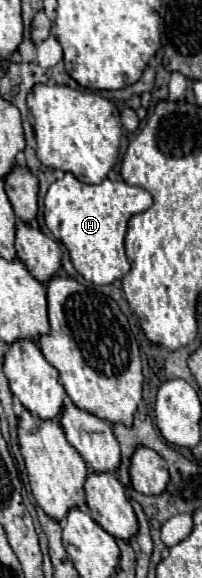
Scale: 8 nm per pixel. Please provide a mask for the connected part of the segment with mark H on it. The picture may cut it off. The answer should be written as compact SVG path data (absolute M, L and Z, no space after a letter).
M66 172L62 180L56 180L44 200L44 220L56 240L60 240L72 258L74 268L92 284L112 284L120 280L128 270L128 258L124 252L126 222L130 216L144 212L152 206L152 196L144 188L130 186L126 182L104 180L100 184L80 182L76 176Z

